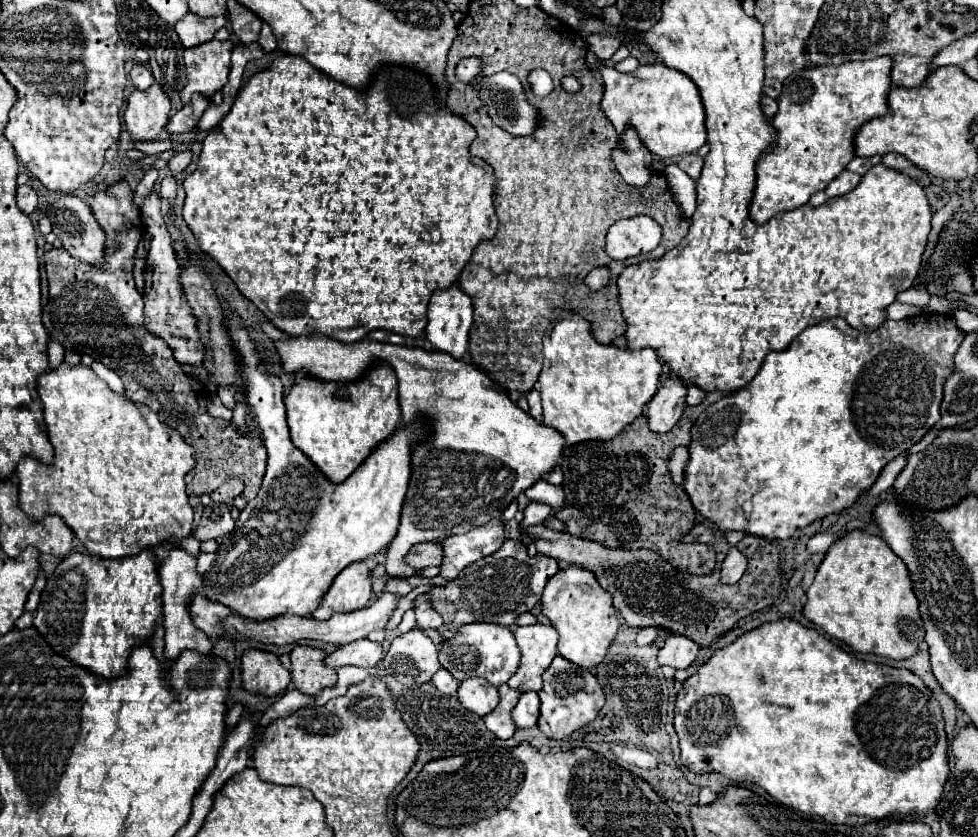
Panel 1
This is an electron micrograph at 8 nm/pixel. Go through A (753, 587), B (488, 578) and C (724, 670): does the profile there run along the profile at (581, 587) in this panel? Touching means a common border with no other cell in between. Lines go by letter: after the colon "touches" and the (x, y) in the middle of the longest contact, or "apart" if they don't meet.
A: touches (600, 585)
B: touches (545, 586)
C: apart

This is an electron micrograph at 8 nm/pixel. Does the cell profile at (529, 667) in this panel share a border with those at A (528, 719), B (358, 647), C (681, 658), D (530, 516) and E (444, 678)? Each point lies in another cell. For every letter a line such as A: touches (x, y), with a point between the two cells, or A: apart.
A: touches (530, 690)
B: apart
C: apart
D: apart
E: apart

